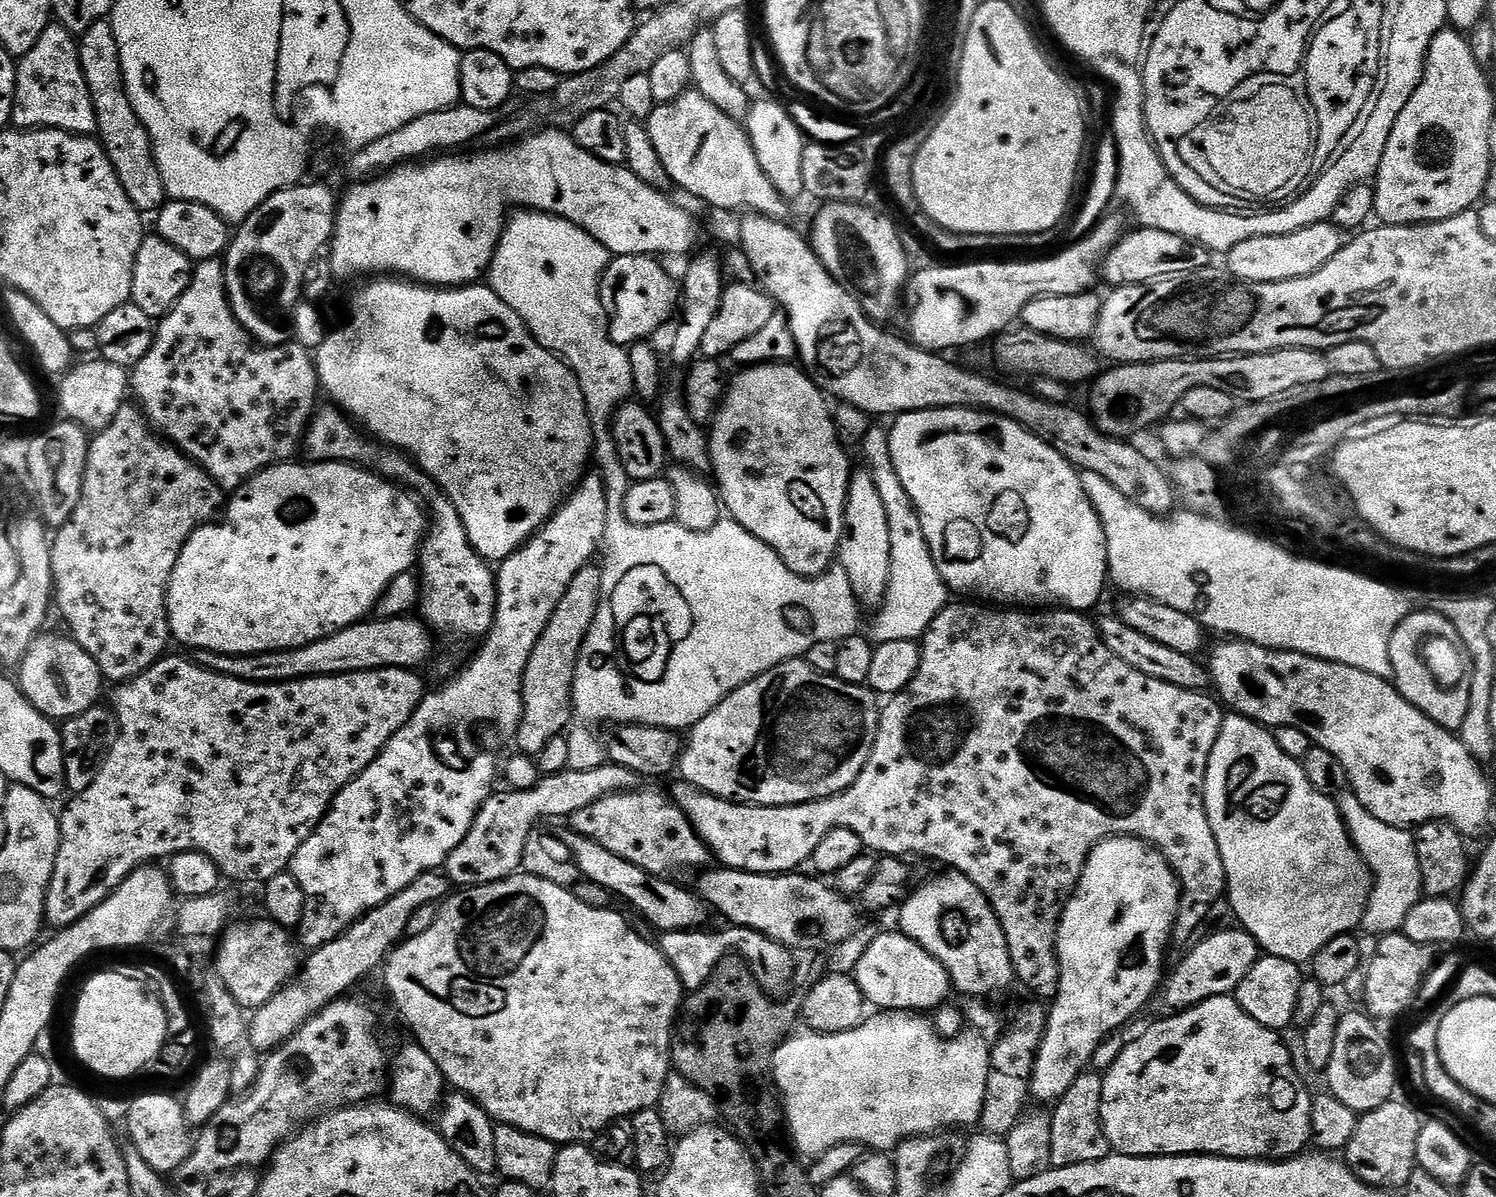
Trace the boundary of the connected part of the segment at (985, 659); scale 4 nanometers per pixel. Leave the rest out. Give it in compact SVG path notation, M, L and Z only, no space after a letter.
M952 602L952 603L949 603L949 604L948 604L948 605L947 605L947 606L945 606L945 607L944 607L944 609L943 609L943 610L942 610L942 611L941 611L941 612L940 612L940 613L939 613L939 614L937 614L937 615L936 615L936 617L935 617L935 618L934 618L934 622L930 622L930 626L929 626L929 627L928 627L928 630L927 630L927 632L925 632L925 633L924 633L924 635L923 635L923 637L922 637L922 643L921 643L921 644L920 644L920 665L919 665L919 666L918 666L918 672L917 672L917 673L916 673L916 674L914 674L914 678L913 678L913 679L912 679L912 681L911 681L911 682L910 682L910 686L906 686L906 690L902 690L902 691L901 691L901 692L900 692L900 693L899 693L899 694L898 694L898 695L896 695L896 696L893 696L893 697L891 697L891 699L889 699L889 700L888 700L888 701L887 701L887 703L885 703L885 704L888 704L888 705L886 705L886 706L885 706L885 708L884 708L884 705L883 705L883 707L881 707L881 708L880 708L880 709L879 709L879 714L880 714L880 723L879 723L879 724L877 724L877 726L876 726L876 737L875 737L875 738L874 738L874 742L873 742L873 743L872 743L872 749L871 749L871 750L870 750L870 754L869 754L869 755L868 755L868 761L867 761L867 762L866 762L866 766L865 766L865 767L864 767L864 769L863 769L863 770L862 770L862 774L858 774L858 778L857 778L857 779L856 779L856 780L855 780L855 781L854 781L854 783L853 783L853 784L851 784L851 785L850 785L850 787L848 787L848 788L847 788L847 789L846 789L846 790L842 790L842 791L841 791L841 792L839 792L839 793L838 793L838 795L836 795L836 796L827 796L827 797L826 797L826 798L822 798L822 799L821 799L821 800L811 800L811 801L810 801L810 802L806 802L806 803L805 803L805 804L791 804L791 805L790 805L790 806L774 806L774 807L773 807L773 808L771 808L771 807L770 807L770 806L762 806L762 805L761 805L761 804L741 804L741 803L739 803L739 802L737 802L737 801L735 801L735 800L724 800L724 799L722 799L722 798L721 798L721 796L711 796L711 795L710 795L710 793L708 793L708 792L704 792L704 791L702 791L702 789L701 789L701 788L696 788L696 787L694 787L694 785L693 785L693 784L685 784L685 783L683 783L683 782L677 782L677 784L676 784L676 785L674 785L674 786L673 786L673 788L670 788L670 795L671 795L671 798L672 798L672 800L673 800L673 801L674 801L674 803L675 803L675 804L676 804L676 805L678 805L678 807L680 807L680 808L681 808L681 810L682 810L682 811L683 811L683 812L684 812L684 813L685 813L685 814L686 814L686 818L687 818L687 819L688 819L688 820L689 820L689 821L690 821L690 822L691 822L691 823L692 823L692 825L693 825L693 826L694 826L694 830L695 830L695 831L696 831L696 833L697 833L697 834L699 834L699 835L700 835L700 837L701 837L701 838L702 838L702 842L703 842L703 843L704 843L704 844L705 844L705 846L706 846L706 847L707 847L707 848L708 848L708 851L709 851L709 853L711 853L711 855L712 855L712 856L713 856L713 857L715 857L715 859L716 859L716 856L717 856L717 858L718 858L718 859L720 859L720 860L717 860L717 861L719 861L719 863L720 863L720 864L721 864L721 865L723 865L723 867L725 867L725 868L737 868L737 869L738 869L738 870L742 870L742 871L743 871L743 872L757 872L757 873L758 873L758 874L766 874L766 875L767 875L767 876L771 876L771 875L773 875L773 874L787 874L787 873L790 873L790 872L795 872L795 871L797 871L797 869L799 869L799 868L800 868L800 867L801 867L801 866L800 866L800 865L799 865L799 864L804 864L804 865L807 865L807 864L808 864L808 863L809 863L809 861L811 861L811 858L812 858L812 855L813 855L813 854L814 854L814 849L816 849L816 848L817 848L817 846L818 846L818 842L822 842L822 838L824 838L824 837L825 837L825 836L826 836L826 834L827 834L827 833L828 833L828 832L829 832L829 831L830 831L830 830L832 830L832 829L834 829L834 828L849 828L849 829L850 829L850 830L854 830L854 834L858 834L858 838L859 838L859 839L860 839L860 840L861 840L861 842L863 842L863 844L864 844L864 847L865 847L865 849L868 849L868 850L871 850L871 851L872 851L872 852L873 852L873 853L876 853L876 854L883 854L883 855L884 855L884 856L895 856L895 857L897 857L897 858L908 858L908 855L910 855L910 854L911 854L911 852L917 852L917 854L918 854L918 855L920 855L920 856L929 856L929 858L930 858L930 859L932 859L932 860L937 860L937 862L938 862L938 863L940 863L940 864L949 864L949 865L948 865L948 866L947 866L947 867L948 867L948 868L949 868L949 869L951 869L951 871L953 871L953 872L960 872L960 873L961 873L961 874L963 874L963 875L964 875L964 876L965 876L965 877L966 877L966 878L970 878L970 882L974 882L974 886L978 886L978 890L982 890L982 894L986 894L986 898L987 898L987 899L988 899L988 901L989 901L989 902L990 902L990 906L991 906L991 907L992 907L992 909L993 909L993 910L994 910L994 914L995 914L995 915L996 915L996 917L997 917L997 918L998 918L998 922L999 922L999 923L1000 923L1000 925L1001 925L1001 926L1002 926L1002 934L1004 934L1004 935L1005 935L1005 936L1006 936L1006 946L1007 946L1007 947L1008 947L1008 949L1009 949L1009 950L1010 950L1010 958L1011 958L1011 959L1012 959L1012 965L1013 965L1013 966L1014 966L1014 970L1015 970L1015 971L1016 971L1016 980L1017 980L1017 981L1019 981L1019 983L1021 983L1021 982L1022 982L1022 983L1024 983L1024 984L1025 984L1025 986L1026 986L1026 987L1028 987L1028 988L1029 988L1029 990L1030 990L1030 991L1032 991L1032 992L1033 992L1033 994L1034 994L1034 995L1036 995L1036 996L1033 996L1033 997L1036 997L1036 998L1039 998L1039 999L1040 999L1040 1000L1041 1000L1041 1001L1044 1001L1044 1002L1048 1002L1048 1001L1051 1001L1051 1000L1052 1000L1052 999L1053 999L1053 997L1055 997L1055 994L1056 994L1056 987L1057 987L1057 986L1058 986L1058 982L1059 982L1059 981L1060 981L1060 967L1059 967L1059 966L1058 966L1058 958L1057 958L1057 957L1056 957L1056 931L1057 931L1057 930L1058 930L1058 926L1059 926L1059 925L1060 925L1060 913L1061 913L1061 911L1062 911L1062 905L1063 905L1063 904L1064 904L1064 903L1065 903L1065 900L1066 900L1066 898L1067 898L1067 897L1069 897L1069 896L1071 896L1071 895L1072 895L1072 891L1074 891L1074 890L1075 890L1075 889L1076 889L1076 883L1078 883L1078 882L1079 882L1079 881L1080 881L1080 875L1081 875L1081 874L1082 874L1082 870L1083 870L1083 869L1084 869L1084 864L1085 864L1085 862L1086 862L1086 861L1087 861L1087 860L1088 860L1088 854L1089 854L1089 852L1091 852L1091 850L1092 850L1092 848L1093 848L1093 846L1094 846L1094 845L1096 845L1096 844L1097 844L1097 843L1098 843L1098 842L1099 842L1099 840L1107 840L1107 839L1108 839L1108 837L1110 837L1110 836L1136 836L1136 837L1137 837L1137 838L1138 838L1138 839L1140 839L1140 840L1145 840L1145 841L1146 841L1146 842L1147 842L1147 843L1148 843L1148 844L1150 844L1150 845L1152 845L1152 847L1154 847L1154 848L1158 848L1158 849L1160 849L1160 851L1161 851L1161 852L1163 852L1163 853L1164 853L1164 857L1165 857L1165 858L1166 858L1166 862L1167 862L1167 863L1168 863L1168 865L1169 865L1169 866L1170 866L1170 867L1171 867L1171 868L1172 868L1172 873L1174 873L1174 874L1175 874L1175 876L1176 876L1176 880L1177 880L1177 881L1178 881L1178 883L1180 883L1180 905L1179 905L1179 906L1178 906L1178 912L1177 912L1177 914L1176 914L1176 927L1175 927L1175 928L1173 928L1173 929L1172 929L1172 940L1173 940L1173 941L1175 941L1175 943L1177 943L1177 942L1178 942L1178 943L1180 943L1180 944L1184 944L1184 943L1185 943L1185 944L1184 944L1184 945L1187 945L1187 944L1188 944L1188 943L1189 943L1189 940L1188 940L1188 938L1189 938L1189 937L1190 937L1190 936L1191 936L1191 935L1192 935L1192 934L1193 934L1193 933L1194 933L1194 932L1195 932L1195 931L1196 931L1196 930L1197 930L1197 929L1198 929L1198 928L1199 928L1199 926L1200 926L1200 922L1201 922L1201 921L1202 921L1202 920L1203 920L1203 919L1204 919L1204 918L1205 918L1205 917L1206 917L1206 916L1207 916L1207 914L1208 914L1208 911L1210 911L1210 910L1211 910L1211 908L1212 908L1212 903L1214 903L1214 902L1215 902L1215 900L1216 900L1216 899L1218 899L1218 898L1219 898L1219 896L1220 896L1220 899L1221 899L1221 897L1223 897L1223 896L1224 896L1224 895L1225 895L1225 892L1226 892L1226 870L1225 870L1225 869L1224 869L1224 867L1223 867L1223 866L1222 866L1222 854L1221 854L1221 853L1220 853L1220 851L1219 851L1219 850L1218 850L1218 842L1217 842L1217 841L1216 841L1216 839L1215 839L1215 838L1214 838L1214 830L1210 830L1210 818L1209 818L1209 817L1208 817L1208 815L1207 815L1207 814L1206 814L1206 806L1205 806L1205 805L1204 805L1204 779L1205 779L1205 778L1206 778L1206 766L1207 766L1207 765L1208 765L1208 762L1209 762L1209 760L1210 760L1210 750L1212 750L1212 749L1213 749L1213 748L1214 748L1214 742L1215 742L1215 741L1216 741L1216 738L1217 738L1217 736L1218 736L1218 734L1219 734L1219 733L1220 733L1220 726L1221 726L1221 724L1222 724L1222 722L1223 722L1223 721L1224 721L1224 717L1225 717L1225 715L1226 715L1226 712L1225 712L1225 709L1224 709L1224 708L1223 708L1223 707L1221 707L1221 705L1220 705L1220 704L1219 704L1219 703L1217 703L1217 701L1216 701L1216 700L1215 700L1215 699L1213 699L1213 697L1212 697L1212 696L1211 696L1211 695L1209 695L1209 693L1208 693L1208 692L1207 692L1207 691L1202 691L1202 692L1195 692L1195 691L1194 691L1194 690L1182 690L1182 689L1181 689L1181 688L1179 688L1179 687L1178 687L1178 686L1170 686L1170 682L1162 682L1162 681L1161 681L1161 680L1159 680L1159 679L1158 679L1158 678L1150 678L1150 674L1142 674L1142 670L1134 670L1134 666L1130 666L1130 662L1122 662L1122 658L1118 658L1118 654L1114 654L1114 650L1110 650L1110 646L1106 646L1106 642L1105 642L1105 641L1104 641L1104 639L1103 639L1103 638L1101 638L1101 637L1100 637L1100 631L1099 631L1099 629L1098 629L1098 628L1097 628L1097 625L1096 625L1096 624L1095 624L1095 623L1093 623L1093 624L1091 624L1091 622L1090 622L1090 621L1088 621L1088 620L1087 620L1087 619L1088 619L1088 618L1089 618L1089 617L1088 617L1088 616L1087 616L1087 615L1084 615L1084 614L1081 614L1081 613L1078 613L1078 612L1073 612L1073 611L1071 611L1071 610L1044 610L1044 611L1040 611L1040 610L1012 610L1012 611L1016 611L1016 612L1003 612L1003 610L1002 610L1002 609L1000 609L1000 608L1003 608L1003 607L1000 607L1000 606L981 606L981 605L980 605L980 604L979 604L979 603L976 603L976 602L960 602L960 603L964 603L964 604L955 604L955 602Z

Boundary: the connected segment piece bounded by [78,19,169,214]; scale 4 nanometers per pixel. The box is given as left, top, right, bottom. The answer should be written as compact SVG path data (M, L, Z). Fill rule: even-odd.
M107 19L94 22L82 33L78 43L82 74L94 102L99 142L110 158L110 166L114 166L114 174L118 174L118 182L122 182L122 190L126 190L126 198L134 202L141 214L155 214L169 199L169 195L156 165L156 156L152 153L150 134L138 118L134 106L128 101L118 42L114 38L111 23Z

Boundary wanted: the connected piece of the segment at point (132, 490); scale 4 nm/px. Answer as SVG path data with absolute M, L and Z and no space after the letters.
M125 402L118 410L118 414L114 414L114 422L110 422L110 426L106 426L106 430L97 432L91 437L88 445L88 469L82 482L80 501L74 510L74 514L55 533L54 539L51 541L52 557L50 558L50 566L52 567L55 607L60 607L60 612L64 615L65 622L68 623L69 630L67 629L67 631L70 633L71 639L76 640L78 646L82 646L82 650L86 650L86 654L90 654L90 658L94 658L94 662L98 662L105 681L123 682L132 680L169 651L170 629L166 603L168 579L178 562L184 544L190 538L190 534L201 524L209 523L215 517L212 515L216 511L216 515L221 511L225 500L225 489L219 488L213 482L211 476L200 465L193 462L193 460L189 460L175 444L157 435L152 425L144 419L144 413L140 411L135 403Z

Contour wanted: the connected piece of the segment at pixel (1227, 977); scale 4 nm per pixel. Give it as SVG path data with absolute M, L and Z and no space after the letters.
M1231 927L1224 928L1221 932L1216 932L1213 936L1198 941L1196 945L1193 943L1187 949L1189 952L1177 962L1176 969L1172 973L1171 971L1167 973L1162 984L1162 994L1164 992L1164 1004L1168 1010L1193 1008L1194 1005L1215 996L1235 993L1242 978L1250 974L1254 962L1262 955L1262 949L1254 937L1243 928Z

